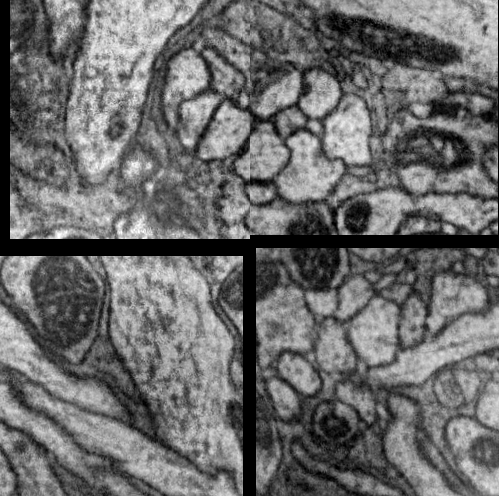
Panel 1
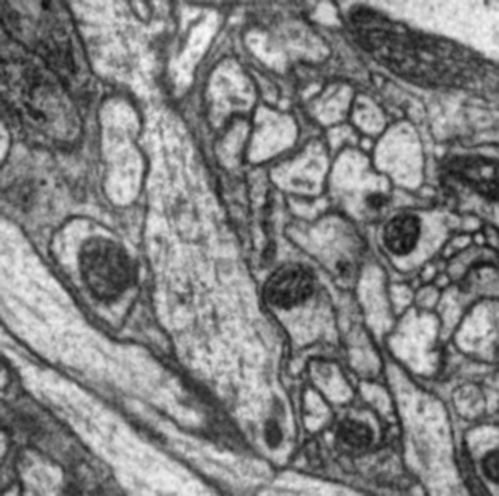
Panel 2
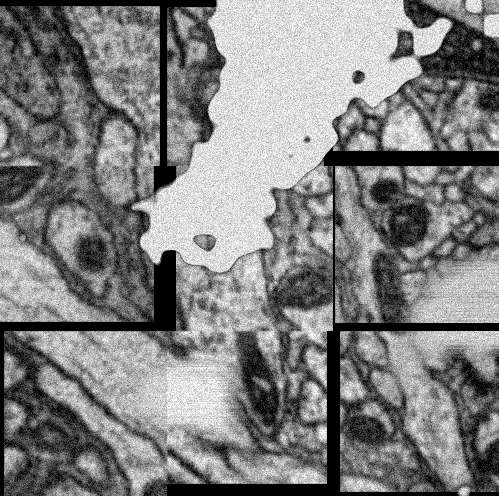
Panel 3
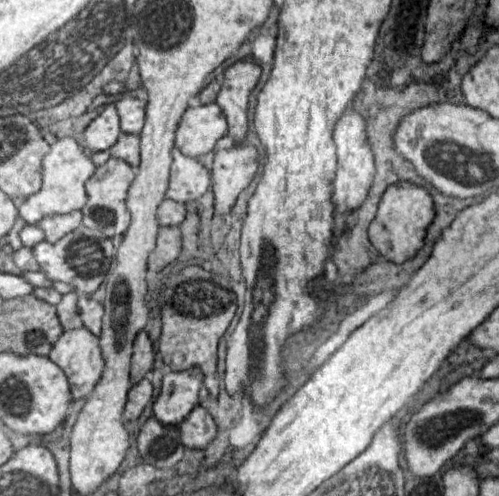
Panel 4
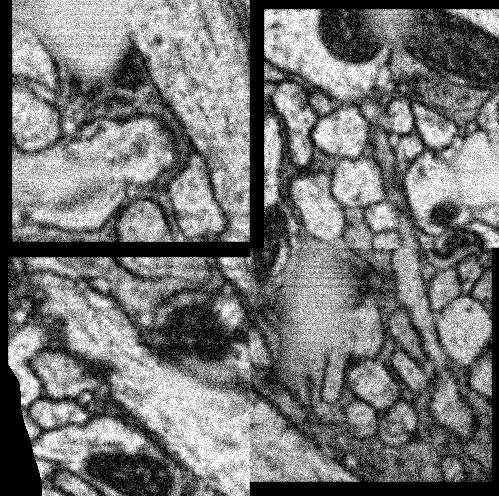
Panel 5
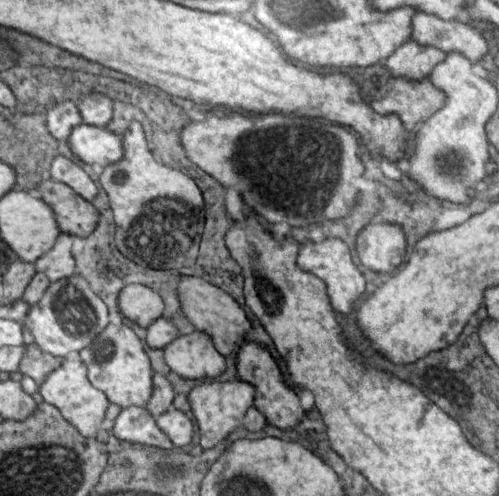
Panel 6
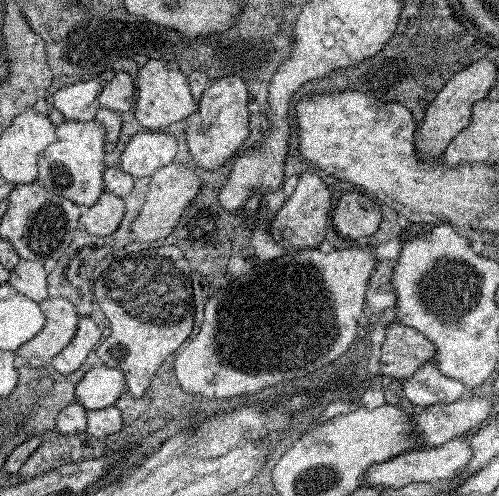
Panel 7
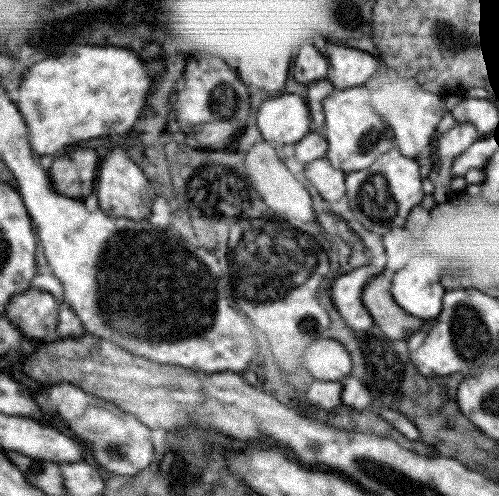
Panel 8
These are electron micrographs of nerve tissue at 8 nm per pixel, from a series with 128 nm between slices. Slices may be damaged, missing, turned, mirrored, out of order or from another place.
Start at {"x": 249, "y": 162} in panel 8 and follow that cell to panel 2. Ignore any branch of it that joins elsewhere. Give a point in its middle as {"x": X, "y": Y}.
{"x": 229, "y": 148}

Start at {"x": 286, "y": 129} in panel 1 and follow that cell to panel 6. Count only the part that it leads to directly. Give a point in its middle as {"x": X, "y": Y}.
{"x": 161, "y": 399}

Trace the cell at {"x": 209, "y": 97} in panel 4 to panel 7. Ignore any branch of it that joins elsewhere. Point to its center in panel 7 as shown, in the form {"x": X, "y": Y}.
{"x": 197, "y": 82}

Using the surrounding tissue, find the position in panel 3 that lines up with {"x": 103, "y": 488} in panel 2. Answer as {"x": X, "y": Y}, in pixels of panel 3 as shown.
{"x": 107, "y": 488}

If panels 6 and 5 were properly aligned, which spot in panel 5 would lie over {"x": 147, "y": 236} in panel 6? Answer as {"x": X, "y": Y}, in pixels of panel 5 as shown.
{"x": 355, "y": 286}

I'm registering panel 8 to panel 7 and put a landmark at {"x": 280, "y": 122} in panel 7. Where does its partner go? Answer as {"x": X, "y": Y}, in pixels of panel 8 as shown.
{"x": 141, "y": 91}

